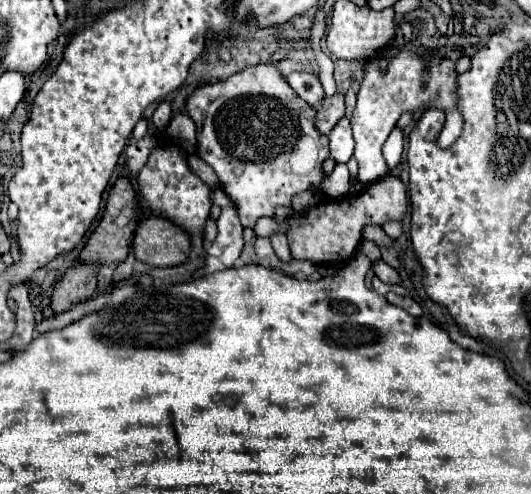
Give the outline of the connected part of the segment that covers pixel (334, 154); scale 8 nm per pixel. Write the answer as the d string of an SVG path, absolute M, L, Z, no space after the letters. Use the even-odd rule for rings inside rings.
M341 118L339 124L333 128L333 132L329 134L329 146L331 146L331 158L335 158L335 162L343 162L343 164L349 162L355 148L349 118Z

